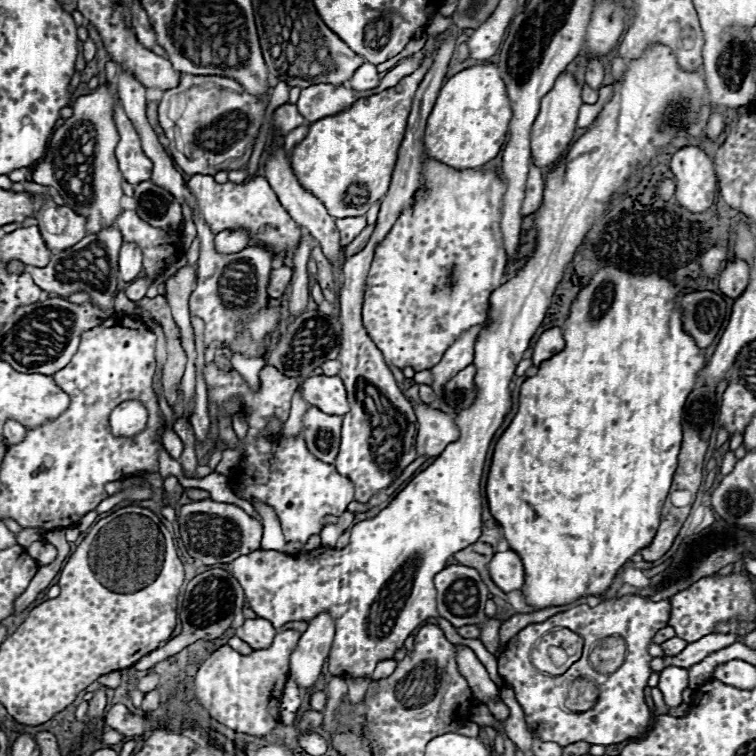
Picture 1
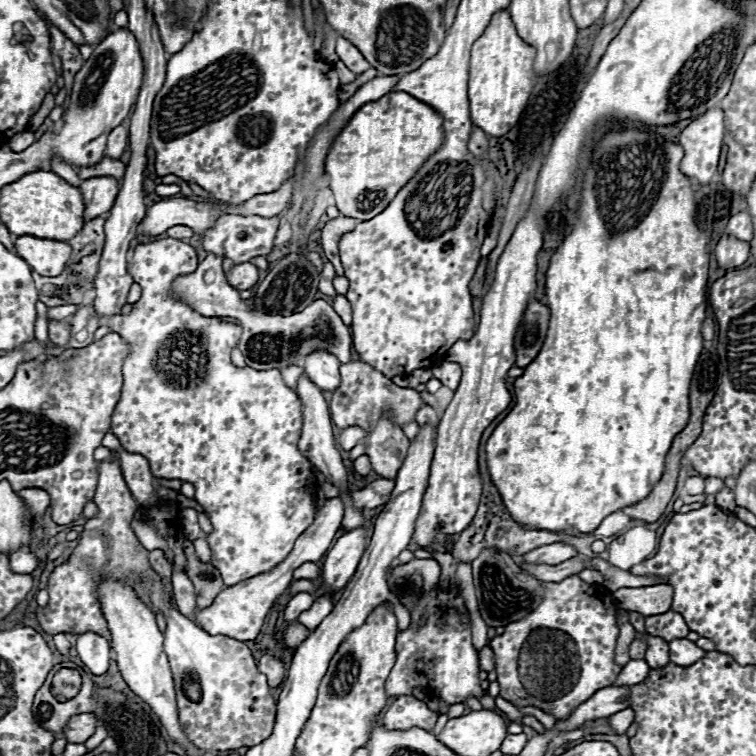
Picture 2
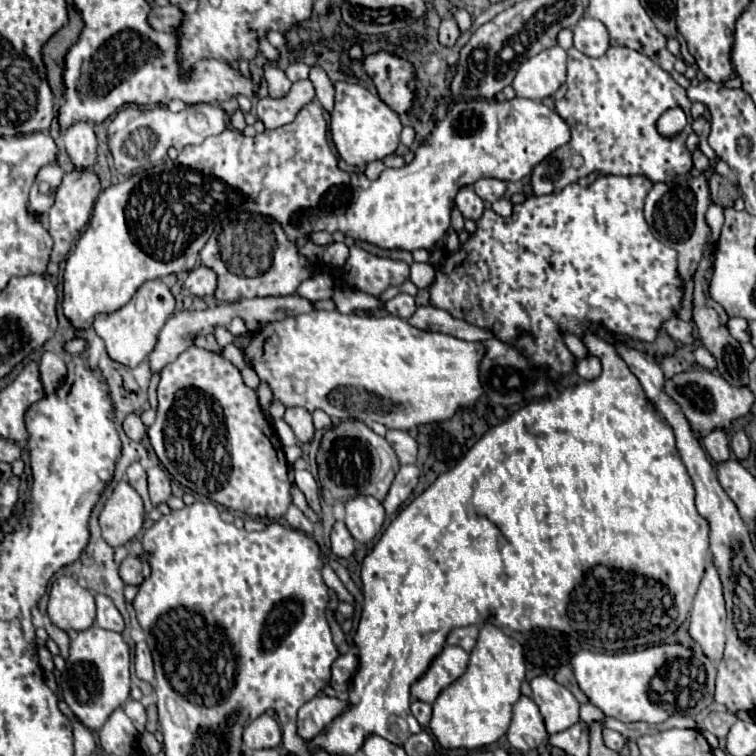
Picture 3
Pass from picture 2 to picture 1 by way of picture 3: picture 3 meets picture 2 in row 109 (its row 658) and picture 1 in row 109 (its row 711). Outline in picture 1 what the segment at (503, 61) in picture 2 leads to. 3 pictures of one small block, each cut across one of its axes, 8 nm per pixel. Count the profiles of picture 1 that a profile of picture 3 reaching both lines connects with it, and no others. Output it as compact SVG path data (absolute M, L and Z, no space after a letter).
M492 62L474 64L454 74L440 90L424 134L424 152L456 170L478 168L492 160L504 144L508 122L512 118L510 98L506 94L500 68Z

